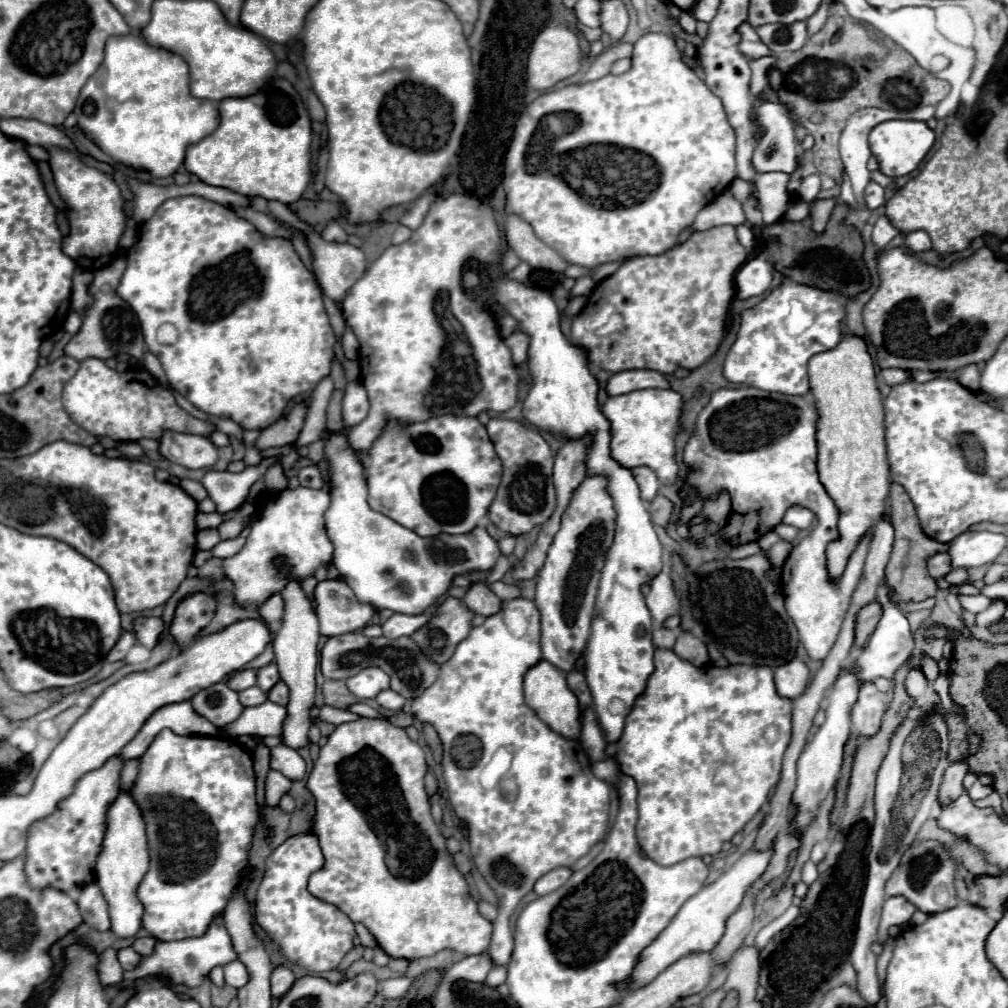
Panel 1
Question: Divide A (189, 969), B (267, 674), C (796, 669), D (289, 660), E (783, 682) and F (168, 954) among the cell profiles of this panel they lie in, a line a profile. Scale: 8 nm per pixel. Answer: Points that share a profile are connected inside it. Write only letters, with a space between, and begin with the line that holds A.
A F
B
C E
D

